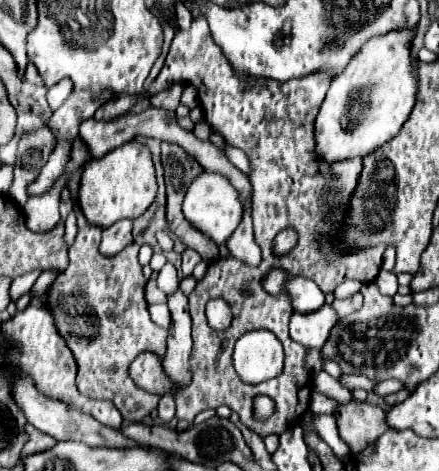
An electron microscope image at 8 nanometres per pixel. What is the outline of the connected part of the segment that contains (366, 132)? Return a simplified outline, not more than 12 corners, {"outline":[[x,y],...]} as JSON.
{"outline":[[417,26],[373,36],[333,78],[317,158],[367,156],[419,88]]}

